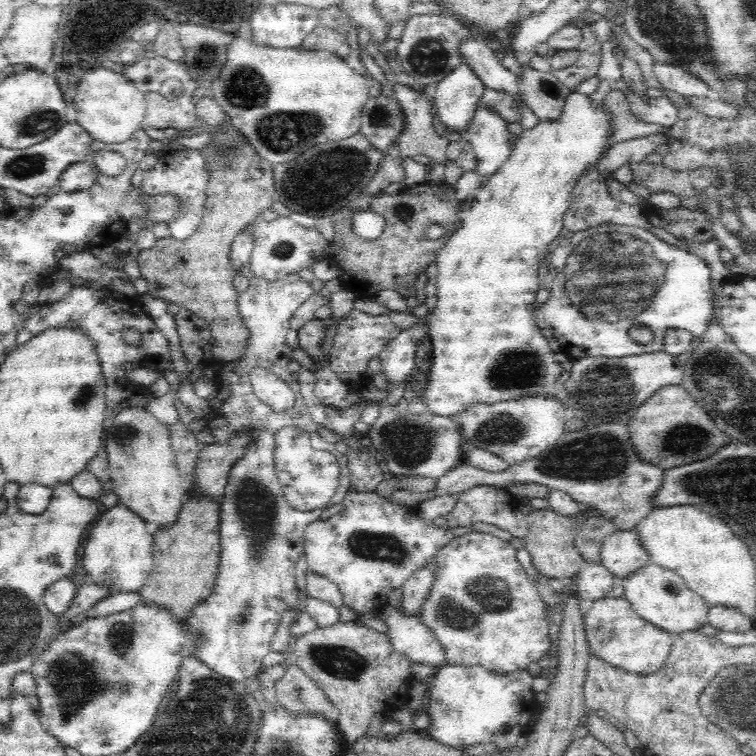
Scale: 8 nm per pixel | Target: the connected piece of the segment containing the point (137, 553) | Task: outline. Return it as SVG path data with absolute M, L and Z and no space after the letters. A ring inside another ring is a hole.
M118 503L112 509L102 509L95 524L84 544L82 558L89 580L108 587L112 593L137 593L153 565L154 537L147 531L146 523Z

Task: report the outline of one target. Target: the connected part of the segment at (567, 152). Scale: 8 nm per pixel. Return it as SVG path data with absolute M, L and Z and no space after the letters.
M577 89L568 94L562 112L558 114L558 118L554 121L539 121L534 128L524 130L518 134L518 139L512 147L510 156L502 163L502 166L489 177L484 179L483 184L473 193L473 198L469 210L461 211L458 215L460 217L460 226L452 233L452 236L445 242L444 246L438 251L437 260L435 264L438 269L437 294L438 306L436 310L428 316L430 322L430 338L432 338L432 364L430 368L430 380L426 390L422 392L424 396L426 411L438 416L456 417L460 410L464 410L466 406L474 404L474 402L498 402L502 400L510 400L510 398L522 396L522 394L554 394L554 384L556 378L562 374L560 368L560 359L554 351L548 346L547 337L543 336L539 327L536 326L535 312L539 310L534 298L538 288L543 284L538 284L539 267L543 259L548 258L551 248L560 236L562 230L563 216L565 210L569 207L571 201L571 193L573 188L577 185L578 179L592 167L596 167L601 161L603 154L614 144L611 142L612 130L614 130L614 119L605 109L605 104L596 106L591 94L582 94Z

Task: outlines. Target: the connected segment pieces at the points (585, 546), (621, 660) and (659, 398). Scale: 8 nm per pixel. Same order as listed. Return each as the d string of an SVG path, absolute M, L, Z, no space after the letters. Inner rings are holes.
M536 510L529 516L529 530L524 540L533 565L548 578L574 579L585 563L598 563L604 540L617 532L615 524L602 516L592 516L582 522L551 510Z
M624 596L602 597L594 602L585 614L584 623L591 655L636 674L660 670L672 648L673 634L636 614Z
M681 384L657 390L656 394L629 414L626 427L636 457L651 466L660 467L664 472L706 460L730 442L730 436L718 428L714 419L710 418Z

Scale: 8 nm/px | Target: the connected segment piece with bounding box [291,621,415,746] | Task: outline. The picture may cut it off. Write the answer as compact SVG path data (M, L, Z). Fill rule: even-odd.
M339 622L326 628L317 627L306 634L300 634L292 644L291 661L298 665L320 687L330 702L338 709L337 725L344 736L344 742L352 746L368 730L374 714L388 708L400 708L408 702L408 691L415 682L410 670L413 662L394 649L383 632L353 622Z

